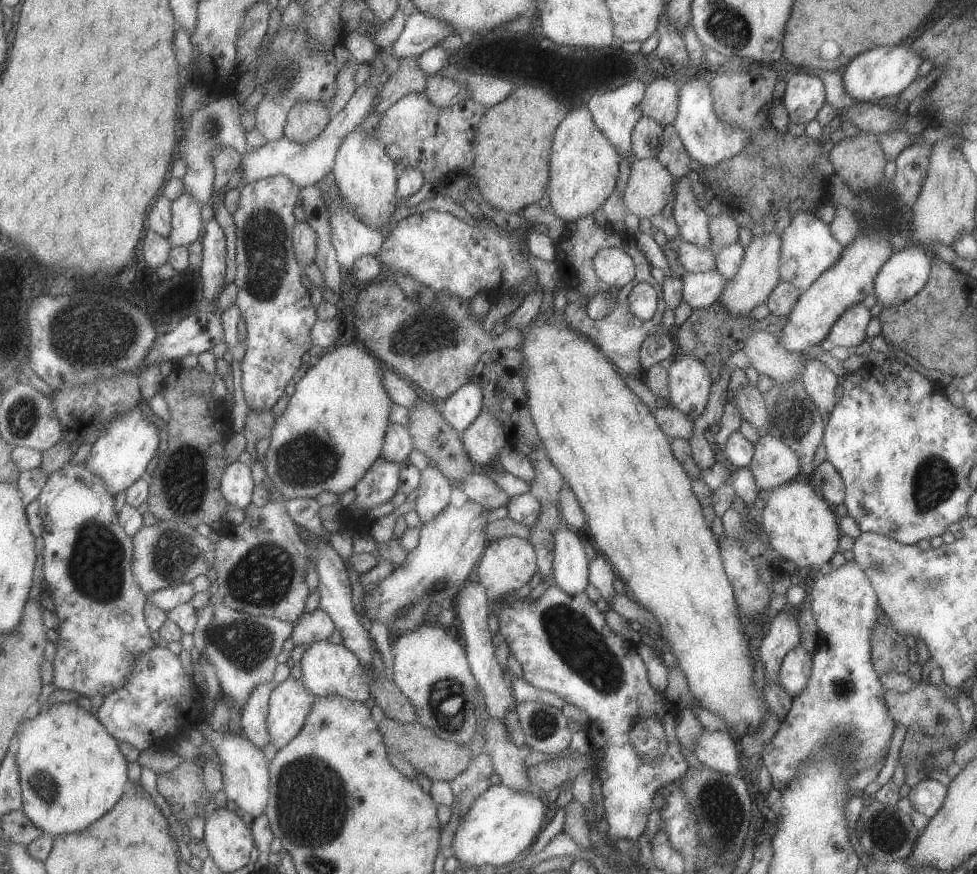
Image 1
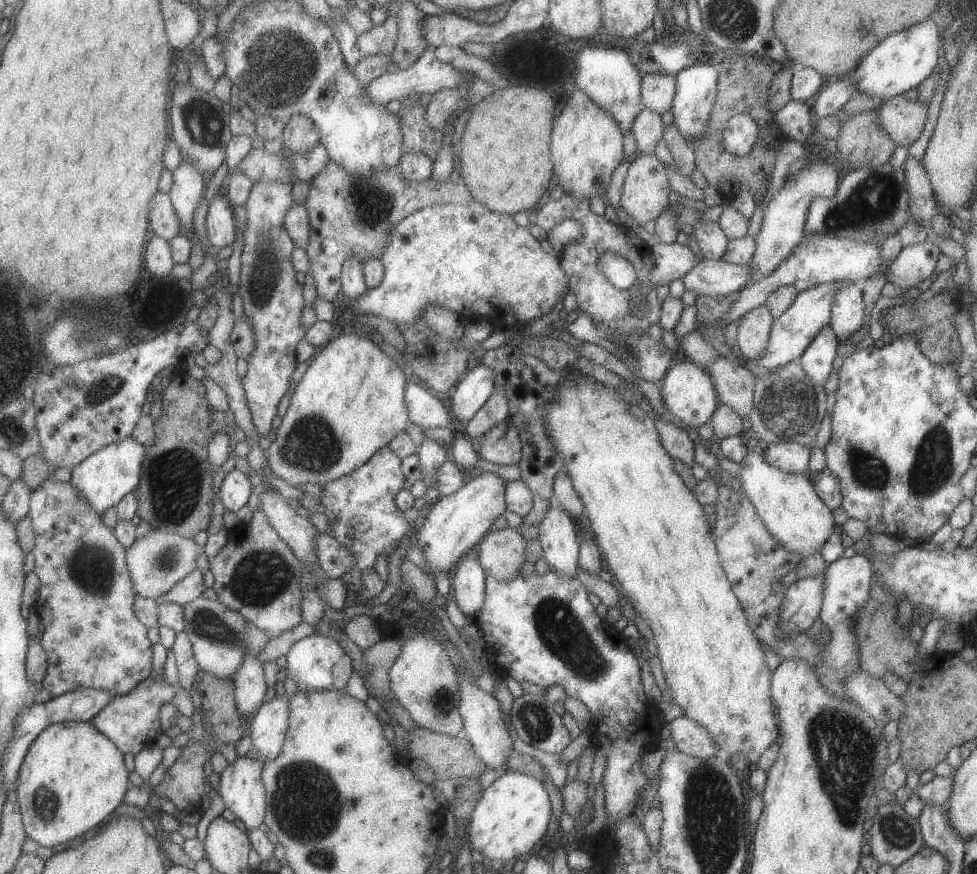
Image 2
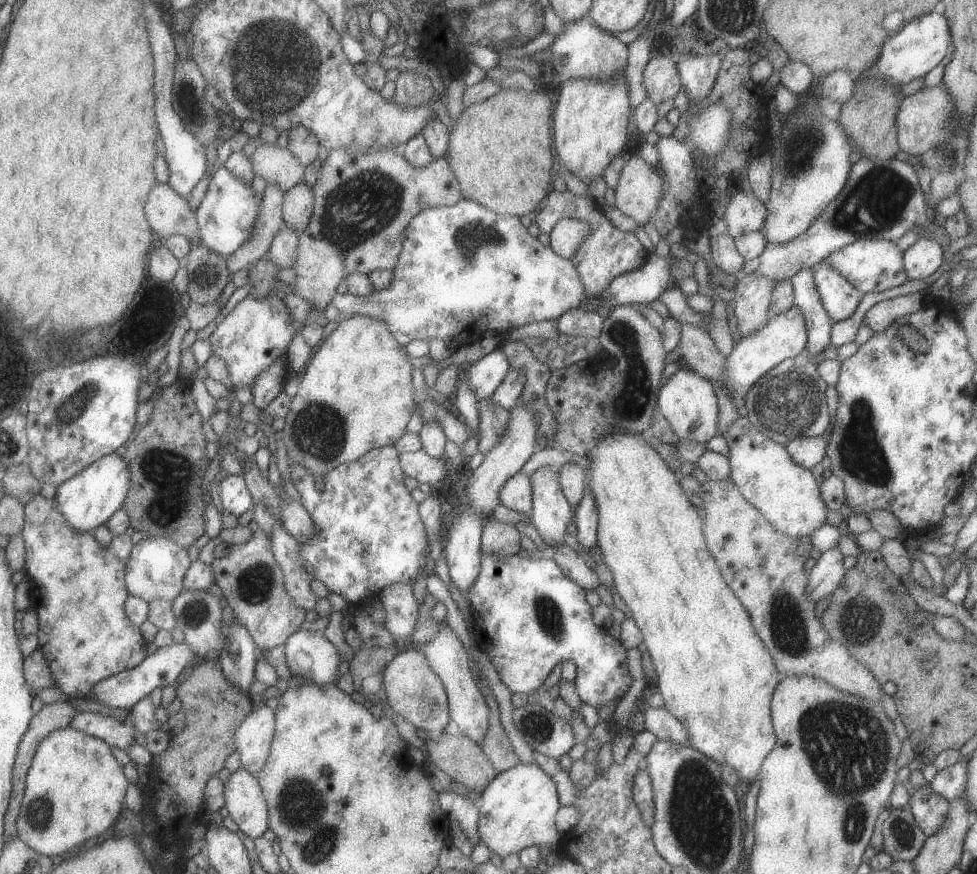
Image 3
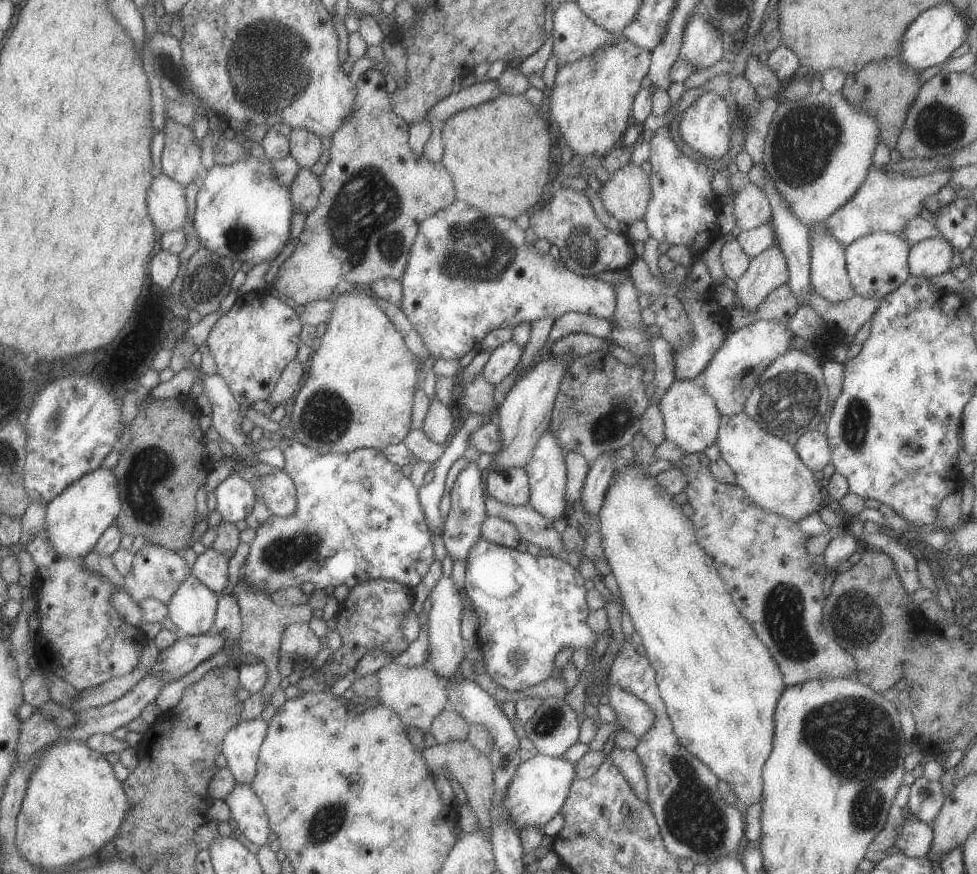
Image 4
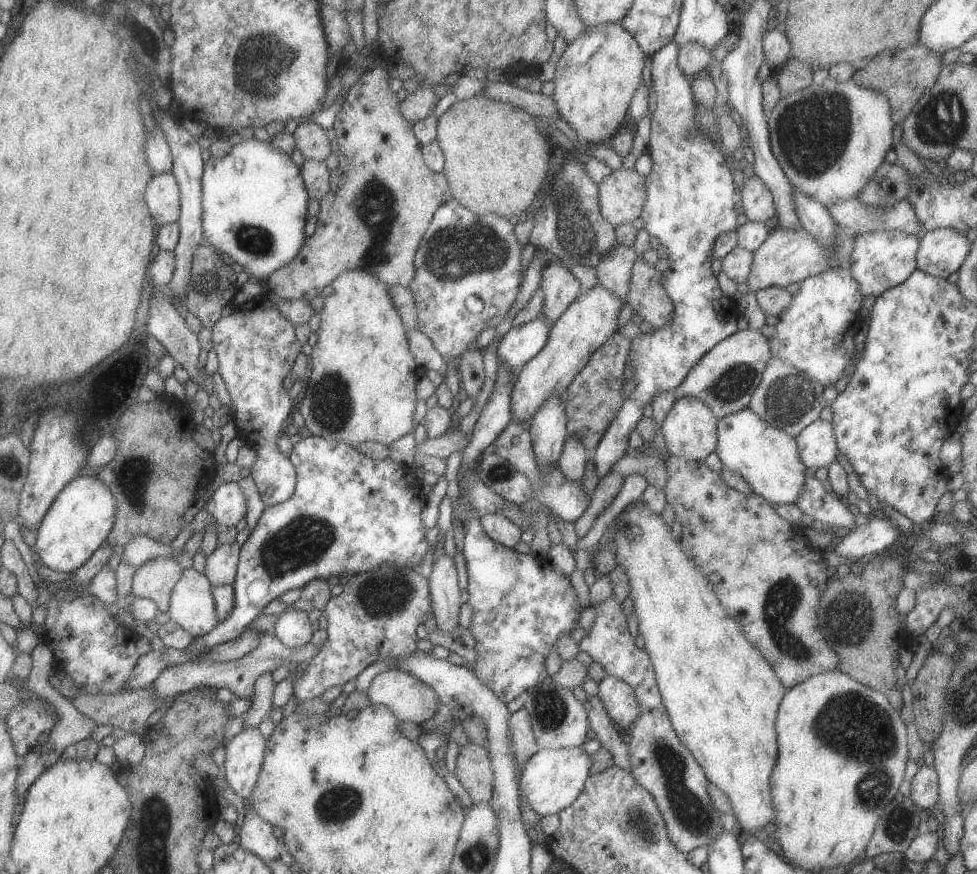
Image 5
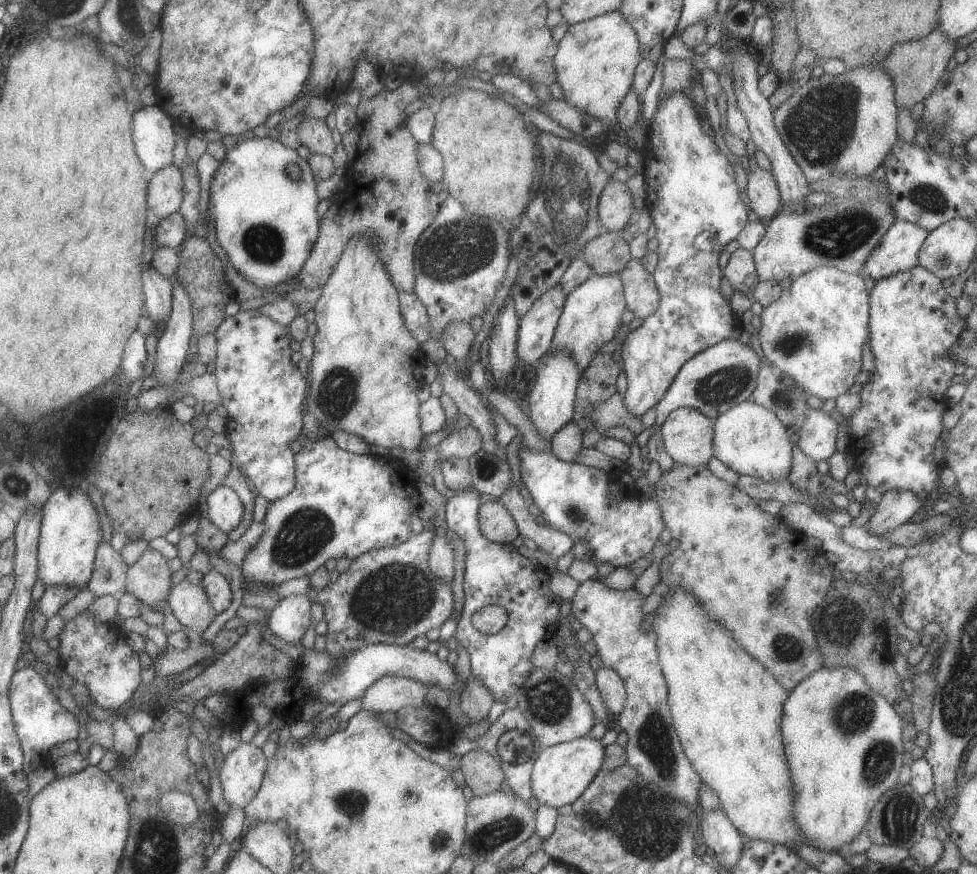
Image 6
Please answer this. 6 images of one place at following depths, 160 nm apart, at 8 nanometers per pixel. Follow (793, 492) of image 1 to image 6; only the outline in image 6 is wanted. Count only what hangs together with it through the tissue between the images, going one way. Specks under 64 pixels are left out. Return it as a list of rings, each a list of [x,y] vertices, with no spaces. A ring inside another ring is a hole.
[[[748,399],[719,414],[712,426],[712,454],[726,468],[765,481],[787,480],[791,470],[791,436],[773,412]]]

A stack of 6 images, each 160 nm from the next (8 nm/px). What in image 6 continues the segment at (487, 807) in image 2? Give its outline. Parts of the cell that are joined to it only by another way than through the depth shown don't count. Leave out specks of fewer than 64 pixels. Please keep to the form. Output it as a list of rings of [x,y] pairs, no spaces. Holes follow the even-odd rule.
[[[588,735],[543,748],[533,757],[530,776],[532,795],[539,805],[547,804],[555,809],[574,802],[600,771],[604,756],[603,744],[599,744],[599,740],[589,738]]]

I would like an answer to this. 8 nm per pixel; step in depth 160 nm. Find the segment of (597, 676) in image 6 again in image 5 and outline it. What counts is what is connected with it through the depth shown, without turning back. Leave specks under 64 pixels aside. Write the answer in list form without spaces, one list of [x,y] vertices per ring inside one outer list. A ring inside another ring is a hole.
[[[606,675],[598,682],[596,696],[617,729],[626,733],[639,714],[638,700],[633,689],[626,682]]]

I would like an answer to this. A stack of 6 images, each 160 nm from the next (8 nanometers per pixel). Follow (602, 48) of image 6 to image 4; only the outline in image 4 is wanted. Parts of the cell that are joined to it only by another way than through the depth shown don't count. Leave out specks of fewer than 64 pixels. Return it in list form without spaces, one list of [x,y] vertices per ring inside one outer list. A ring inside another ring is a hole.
[[[623,38],[618,43],[607,45],[587,57],[561,67],[557,66],[550,90],[550,120],[573,155],[603,158],[610,150],[620,145],[625,128],[628,128],[627,120],[634,96],[640,89],[643,76],[648,74],[649,63],[650,52],[647,49]]]

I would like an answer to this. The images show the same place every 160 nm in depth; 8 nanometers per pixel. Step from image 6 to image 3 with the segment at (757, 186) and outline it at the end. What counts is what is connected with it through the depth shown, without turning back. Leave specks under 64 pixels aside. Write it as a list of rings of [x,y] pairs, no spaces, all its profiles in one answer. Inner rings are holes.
[[[739,191],[731,195],[728,204],[719,213],[722,215],[727,234],[738,236],[761,231],[765,218],[764,204],[752,193]]]

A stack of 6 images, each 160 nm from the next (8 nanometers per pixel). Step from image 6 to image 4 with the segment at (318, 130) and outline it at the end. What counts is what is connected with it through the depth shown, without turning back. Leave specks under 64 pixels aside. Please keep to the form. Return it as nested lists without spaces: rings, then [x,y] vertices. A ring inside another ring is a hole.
[[[291,129],[288,137],[289,155],[300,167],[310,168],[319,160],[321,138],[307,129]]]

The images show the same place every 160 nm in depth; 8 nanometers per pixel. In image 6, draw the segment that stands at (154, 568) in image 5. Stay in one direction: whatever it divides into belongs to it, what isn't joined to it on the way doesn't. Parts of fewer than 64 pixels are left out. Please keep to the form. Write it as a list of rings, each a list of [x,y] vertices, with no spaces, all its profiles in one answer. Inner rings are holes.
[[[148,549],[128,567],[125,592],[153,609],[165,610],[171,580],[167,559]]]

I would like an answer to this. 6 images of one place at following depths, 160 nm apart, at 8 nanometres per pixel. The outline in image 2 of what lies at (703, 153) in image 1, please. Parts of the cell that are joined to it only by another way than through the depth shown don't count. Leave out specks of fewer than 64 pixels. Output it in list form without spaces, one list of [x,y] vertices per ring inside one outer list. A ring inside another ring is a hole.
[[[698,64],[680,70],[676,74],[676,91],[672,100],[672,124],[684,139],[699,139],[707,128],[709,112],[715,102],[717,90],[717,68],[713,65]],[[736,114],[727,120],[721,131],[722,148],[736,157],[745,156],[759,137],[759,130],[752,116]]]

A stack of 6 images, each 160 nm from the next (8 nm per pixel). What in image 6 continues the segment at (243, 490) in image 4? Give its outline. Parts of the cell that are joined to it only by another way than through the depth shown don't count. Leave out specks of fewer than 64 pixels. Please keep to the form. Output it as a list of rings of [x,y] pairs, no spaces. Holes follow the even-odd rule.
[[[217,486],[213,492],[205,498],[207,506],[207,519],[218,530],[227,535],[231,530],[235,530],[243,518],[243,504],[237,494],[231,488]]]

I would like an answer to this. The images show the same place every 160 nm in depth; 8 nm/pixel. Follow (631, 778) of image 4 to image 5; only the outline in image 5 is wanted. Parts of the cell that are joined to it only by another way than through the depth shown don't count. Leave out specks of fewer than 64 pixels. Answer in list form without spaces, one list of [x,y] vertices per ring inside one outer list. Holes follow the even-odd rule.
[[[587,696],[583,706],[586,710],[588,726],[595,732],[600,746],[611,755],[613,764],[617,768],[630,772],[628,746],[621,742],[622,733],[605,712],[602,702],[597,696]]]

